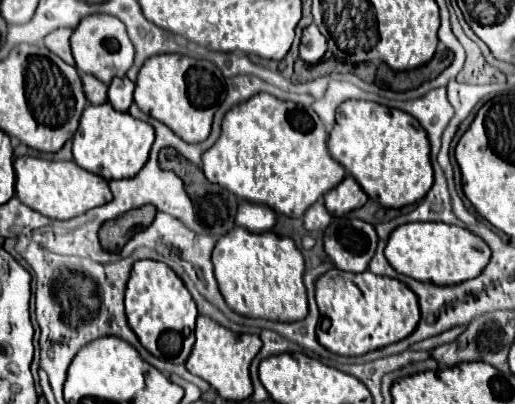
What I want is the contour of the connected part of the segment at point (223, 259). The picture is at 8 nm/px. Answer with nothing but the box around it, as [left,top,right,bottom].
[212,226,308,322]

